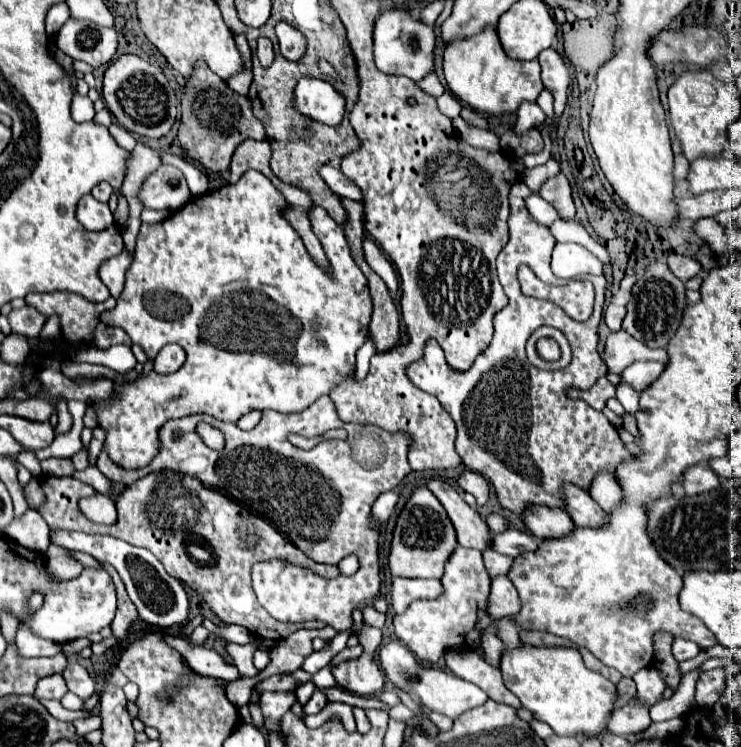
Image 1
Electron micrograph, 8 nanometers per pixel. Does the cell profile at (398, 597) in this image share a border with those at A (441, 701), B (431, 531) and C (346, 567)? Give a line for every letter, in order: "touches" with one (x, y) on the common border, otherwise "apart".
A: apart
B: touches (414, 577)
C: apart

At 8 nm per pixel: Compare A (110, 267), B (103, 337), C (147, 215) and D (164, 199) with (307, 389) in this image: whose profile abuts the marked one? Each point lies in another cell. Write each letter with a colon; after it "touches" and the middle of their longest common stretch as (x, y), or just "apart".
A: touches (124, 281)
B: touches (113, 326)
C: touches (155, 221)
D: touches (182, 206)

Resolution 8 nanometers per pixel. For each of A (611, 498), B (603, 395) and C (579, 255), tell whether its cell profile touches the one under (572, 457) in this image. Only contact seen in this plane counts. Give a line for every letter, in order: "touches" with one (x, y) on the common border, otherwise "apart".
A: touches (596, 474)
B: touches (590, 405)
C: touches (551, 255)

